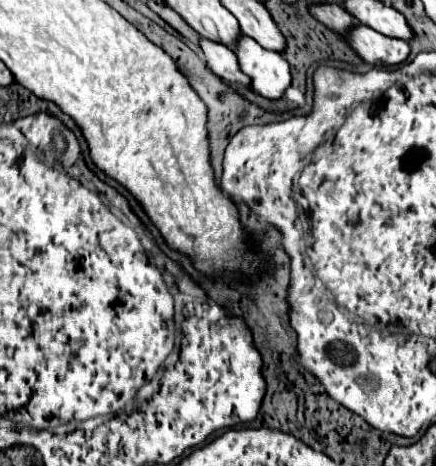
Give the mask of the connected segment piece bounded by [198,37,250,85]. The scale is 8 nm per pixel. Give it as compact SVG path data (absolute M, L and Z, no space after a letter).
M200 37L198 41L206 61L208 61L208 67L218 75L222 77L224 81L228 83L244 83L244 85L250 85L250 77L244 75L238 67L238 61L236 61L236 55L232 55L232 49L222 45L222 43L212 43L204 37Z

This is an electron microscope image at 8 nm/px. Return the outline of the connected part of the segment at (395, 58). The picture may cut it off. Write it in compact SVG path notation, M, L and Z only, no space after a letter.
M366 25L352 27L346 41L362 61L372 65L398 65L406 61L410 53L410 47L404 39L386 37Z

